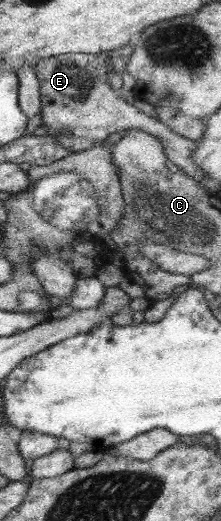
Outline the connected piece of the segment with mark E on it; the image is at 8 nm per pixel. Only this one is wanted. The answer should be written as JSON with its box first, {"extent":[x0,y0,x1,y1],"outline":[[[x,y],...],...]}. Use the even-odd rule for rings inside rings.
{"extent":[33,51,204,183],"outline":[[[108,51],[96,54],[66,53],[44,57],[36,60],[33,69],[39,83],[41,103],[39,112],[42,114],[41,125],[46,127],[45,134],[55,139],[67,152],[74,153],[100,145],[112,132],[136,129],[153,136],[162,146],[166,159],[180,168],[186,176],[194,179],[197,183],[204,181],[204,174],[191,160],[193,151],[197,149],[196,141],[191,141],[178,136],[178,134],[174,134],[174,132],[164,124],[161,124],[157,119],[152,119],[143,114],[140,110],[137,110],[135,105],[129,105],[119,97],[117,92],[111,90],[107,81],[107,72],[111,69]],[[62,130],[70,131],[71,135],[64,136]]]}

